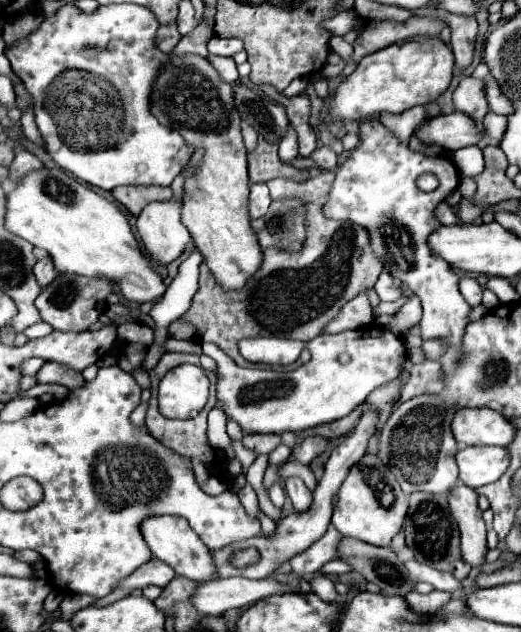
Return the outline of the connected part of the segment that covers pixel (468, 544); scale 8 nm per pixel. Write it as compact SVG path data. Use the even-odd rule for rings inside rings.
M463 483L457 485L457 491L449 493L451 515L455 517L461 531L461 557L471 567L485 565L487 539L485 539L485 521L477 507L477 493Z

